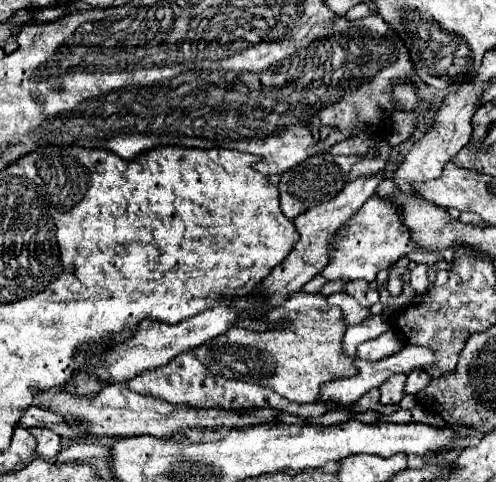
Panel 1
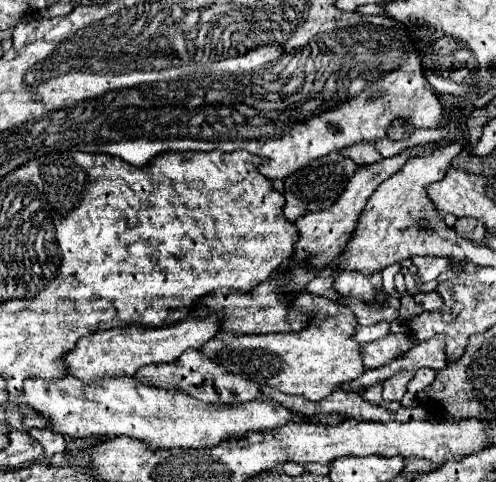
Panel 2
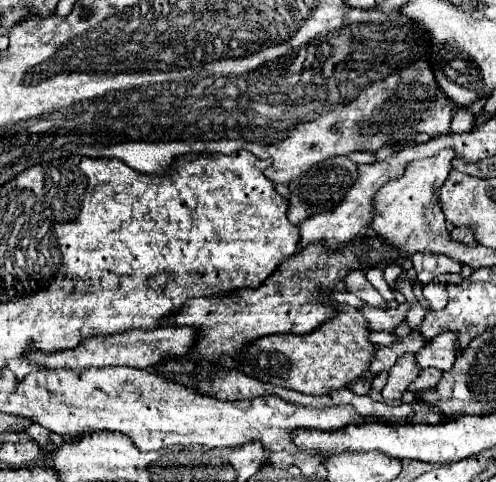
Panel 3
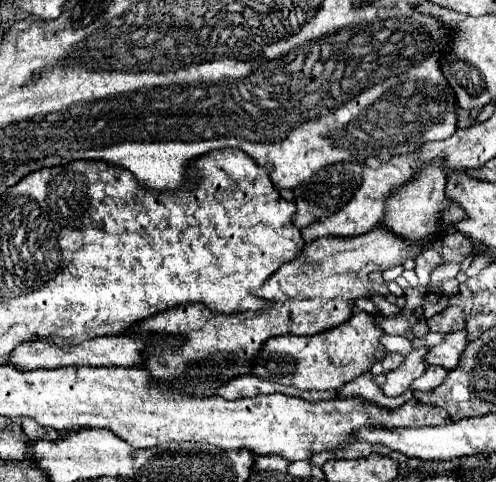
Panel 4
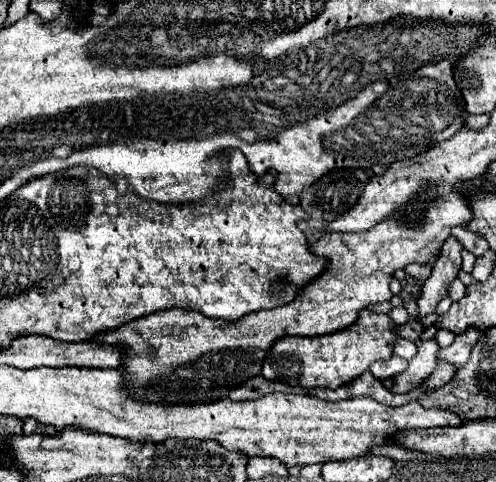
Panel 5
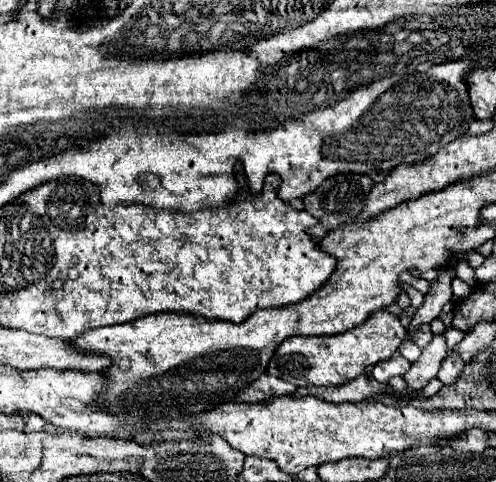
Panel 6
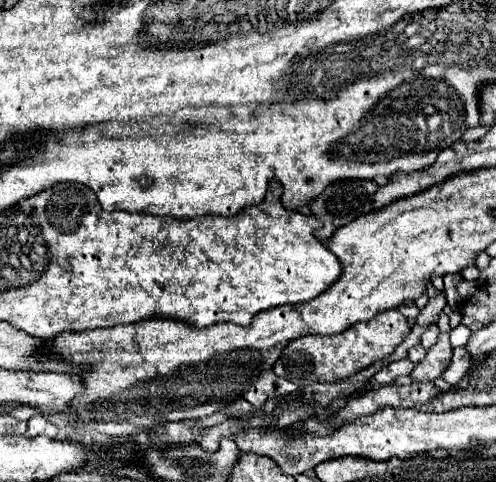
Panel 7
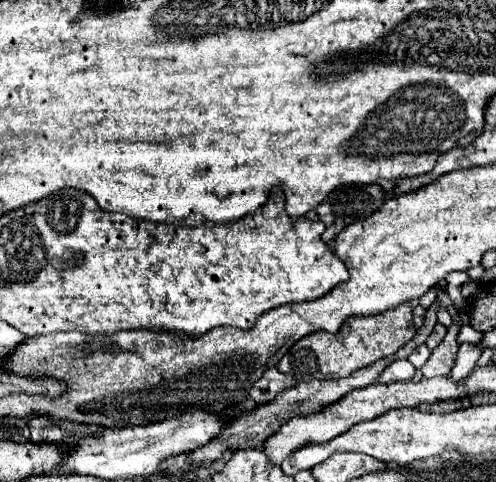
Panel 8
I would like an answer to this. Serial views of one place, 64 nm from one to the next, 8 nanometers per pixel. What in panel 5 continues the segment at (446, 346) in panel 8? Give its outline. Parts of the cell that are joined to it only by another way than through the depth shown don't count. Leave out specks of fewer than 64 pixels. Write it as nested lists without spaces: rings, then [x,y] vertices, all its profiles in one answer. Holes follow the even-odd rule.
[[[434,340],[420,342],[418,344],[418,354],[410,360],[408,368],[404,372],[400,372],[400,376],[392,378],[394,386],[390,388],[390,392],[394,392],[394,394],[406,394],[406,392],[418,388],[420,382],[424,378],[428,378],[430,372],[434,370],[434,366],[438,362],[436,360],[438,350],[440,350],[440,346]]]

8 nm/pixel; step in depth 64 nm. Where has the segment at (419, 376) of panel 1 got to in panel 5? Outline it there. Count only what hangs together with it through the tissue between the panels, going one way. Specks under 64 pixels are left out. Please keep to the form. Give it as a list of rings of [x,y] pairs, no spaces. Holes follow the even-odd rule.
[[[438,360],[436,368],[432,370],[432,376],[428,376],[428,380],[424,380],[422,388],[424,388],[424,390],[440,388],[440,386],[444,386],[446,382],[452,380],[454,372],[456,372],[456,368],[454,368],[452,364],[448,364],[448,362],[444,362],[444,360]]]

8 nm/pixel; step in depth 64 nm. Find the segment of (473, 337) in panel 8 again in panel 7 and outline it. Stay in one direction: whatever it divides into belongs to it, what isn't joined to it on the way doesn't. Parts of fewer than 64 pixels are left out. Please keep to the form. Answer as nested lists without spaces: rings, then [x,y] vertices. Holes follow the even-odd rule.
[[[456,326],[452,332],[450,332],[450,344],[456,348],[456,346],[464,346],[466,340],[470,340],[472,332],[466,328],[466,326]]]

